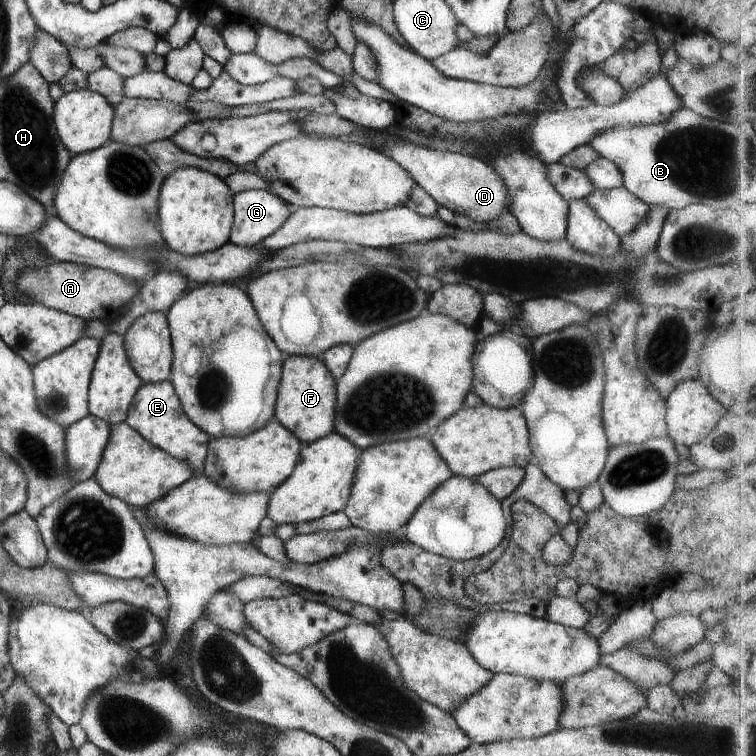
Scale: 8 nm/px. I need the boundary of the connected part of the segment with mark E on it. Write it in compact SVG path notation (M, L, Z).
M169 380L143 383L134 394L125 422L156 448L161 448L172 458L186 462L192 468L194 476L203 474L208 444L212 437L188 418Z

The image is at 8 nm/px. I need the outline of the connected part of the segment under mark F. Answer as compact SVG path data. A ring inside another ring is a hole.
M288 355L282 367L277 390L274 420L292 431L304 444L334 432L336 382L322 359L313 356Z

